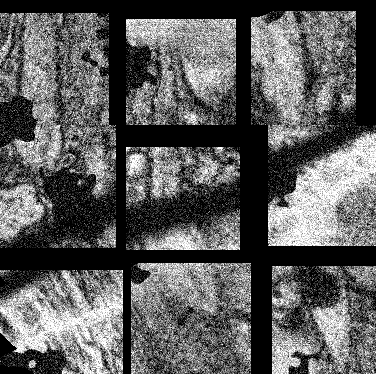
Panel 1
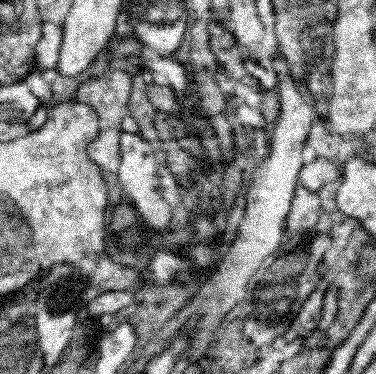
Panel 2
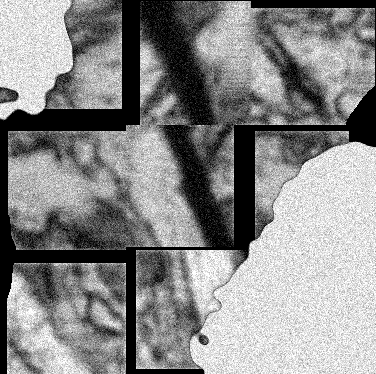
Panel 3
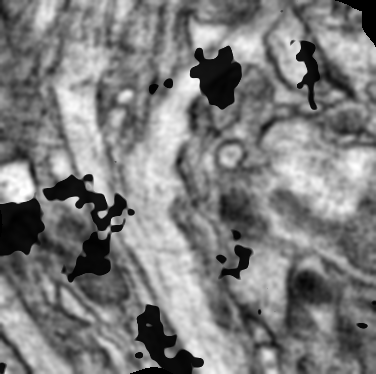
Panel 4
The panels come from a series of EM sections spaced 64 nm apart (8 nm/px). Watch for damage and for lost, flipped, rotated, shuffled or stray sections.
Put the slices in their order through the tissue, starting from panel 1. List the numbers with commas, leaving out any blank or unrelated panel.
1, 2, 4, 3

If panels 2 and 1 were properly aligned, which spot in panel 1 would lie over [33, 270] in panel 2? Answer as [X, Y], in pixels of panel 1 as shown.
[344, 239]

